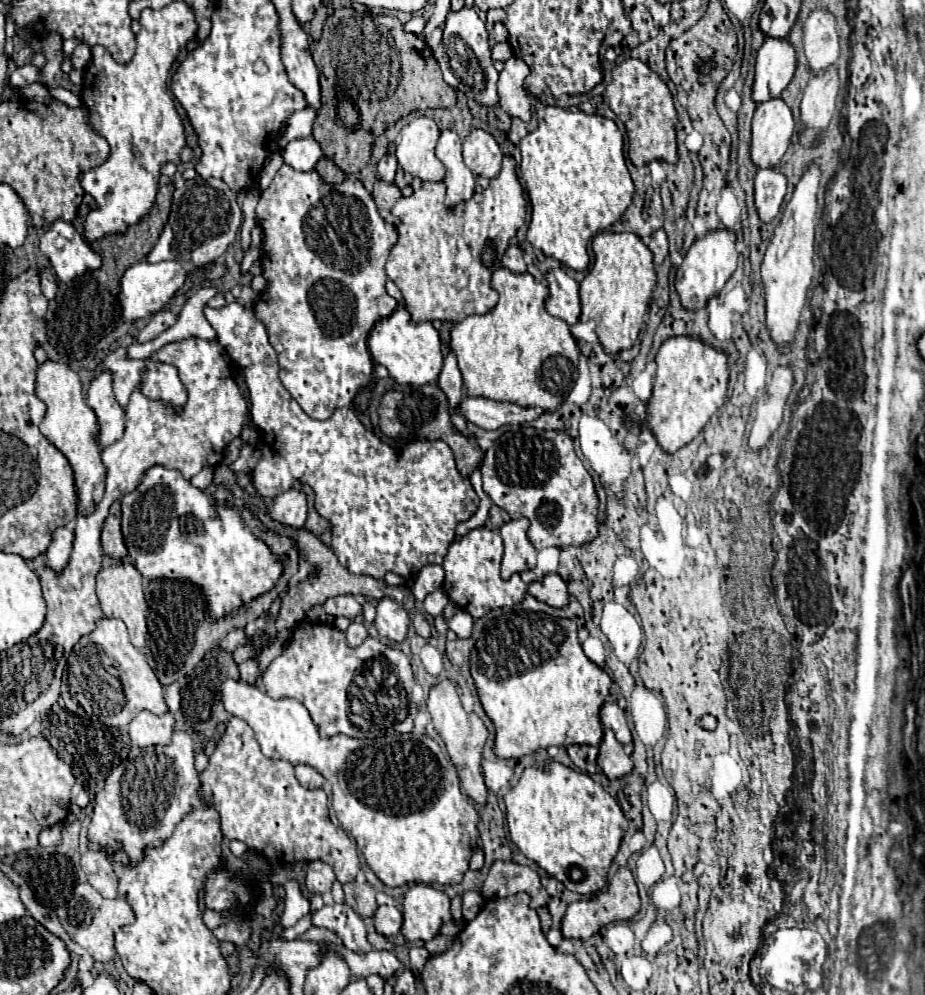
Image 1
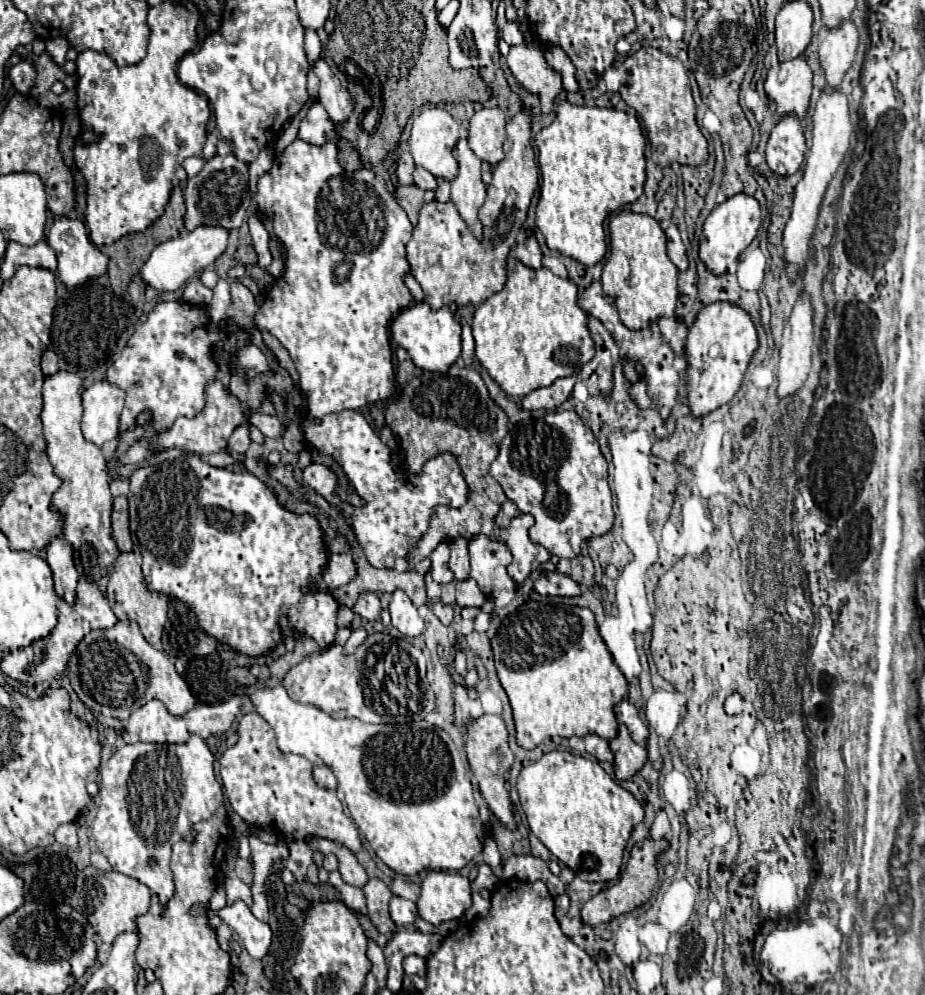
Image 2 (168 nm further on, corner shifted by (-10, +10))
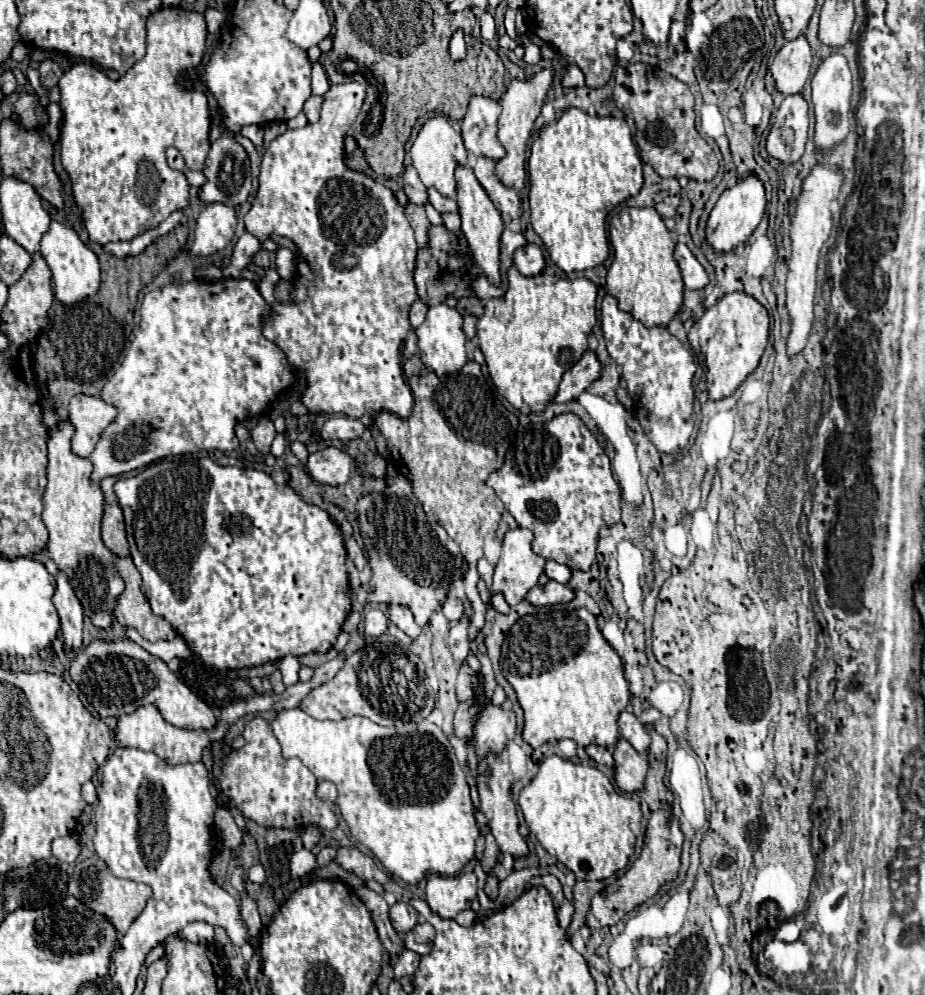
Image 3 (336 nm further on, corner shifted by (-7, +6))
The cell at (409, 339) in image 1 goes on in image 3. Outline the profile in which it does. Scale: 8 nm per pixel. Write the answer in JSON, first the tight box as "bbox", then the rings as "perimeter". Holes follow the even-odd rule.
{"bbox":[414,303,466,377],"perimeter":[[[446,303],[430,307],[424,323],[418,325],[414,331],[416,331],[416,337],[418,337],[418,349],[420,349],[422,363],[430,371],[434,371],[438,377],[442,377],[446,373],[454,373],[466,363],[466,347],[464,347],[466,335],[462,331],[462,317],[456,309],[448,307]]]}

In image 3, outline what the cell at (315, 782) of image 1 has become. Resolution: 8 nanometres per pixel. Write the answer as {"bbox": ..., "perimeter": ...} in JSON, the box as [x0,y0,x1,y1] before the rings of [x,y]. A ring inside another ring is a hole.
{"bbox":[316,781,336,803],"perimeter":[[[320,781],[316,793],[318,793],[320,799],[324,799],[328,803],[334,803],[336,801],[336,785],[332,781]]]}

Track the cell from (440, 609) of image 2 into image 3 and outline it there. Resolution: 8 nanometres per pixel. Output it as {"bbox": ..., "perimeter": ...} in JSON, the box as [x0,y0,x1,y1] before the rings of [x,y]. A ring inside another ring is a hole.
{"bbox":[442,597,464,621],"perimeter":[[[448,597],[448,599],[444,601],[444,605],[442,605],[442,613],[444,613],[444,617],[446,617],[448,621],[458,621],[458,619],[464,615],[464,605],[462,605],[462,601],[456,599],[456,597]]]}

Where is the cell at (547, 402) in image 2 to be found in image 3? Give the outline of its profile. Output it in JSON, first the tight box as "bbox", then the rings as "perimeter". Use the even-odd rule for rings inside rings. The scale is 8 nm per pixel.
{"bbox":[554,351,600,403],"perimeter":[[[586,351],[582,359],[564,373],[562,383],[558,387],[558,393],[554,397],[554,403],[566,403],[572,399],[578,399],[582,391],[590,387],[592,381],[600,377],[600,363],[594,355],[594,351]]]}

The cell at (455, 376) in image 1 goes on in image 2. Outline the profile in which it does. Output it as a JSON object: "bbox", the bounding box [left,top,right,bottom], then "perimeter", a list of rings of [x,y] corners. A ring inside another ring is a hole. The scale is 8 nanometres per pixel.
{"bbox":[461,325,475,365],"perimeter":[[[463,325],[463,353],[461,357],[465,359],[467,365],[471,365],[471,357],[474,355],[475,341],[473,335],[471,335],[471,325]]]}

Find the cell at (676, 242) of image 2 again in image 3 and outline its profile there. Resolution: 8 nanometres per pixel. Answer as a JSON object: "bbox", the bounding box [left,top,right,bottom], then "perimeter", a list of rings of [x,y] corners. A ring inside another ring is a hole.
{"bbox":[674,243,708,289],"perimeter":[[[676,243],[674,259],[682,271],[686,289],[702,289],[708,285],[708,275],[704,271],[704,267],[696,261],[696,257],[690,253],[690,249],[684,243]]]}

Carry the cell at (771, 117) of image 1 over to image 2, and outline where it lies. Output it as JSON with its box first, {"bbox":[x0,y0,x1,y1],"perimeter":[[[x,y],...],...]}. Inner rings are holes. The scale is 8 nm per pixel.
{"bbox":[765,55,813,117],"perimeter":[[[803,55],[781,61],[769,69],[765,91],[777,103],[779,115],[797,113],[799,117],[805,117],[811,97],[811,79],[813,71]]]}

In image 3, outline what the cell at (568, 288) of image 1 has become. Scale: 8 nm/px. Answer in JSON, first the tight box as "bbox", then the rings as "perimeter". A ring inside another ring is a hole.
{"bbox":[600,295,696,453],"perimeter":[[[604,295],[600,315],[608,353],[622,369],[626,389],[634,399],[636,419],[658,451],[678,453],[694,431],[692,377],[696,363],[692,353],[676,337],[672,337],[666,327],[646,329],[628,313],[620,311],[618,301],[612,295]]]}

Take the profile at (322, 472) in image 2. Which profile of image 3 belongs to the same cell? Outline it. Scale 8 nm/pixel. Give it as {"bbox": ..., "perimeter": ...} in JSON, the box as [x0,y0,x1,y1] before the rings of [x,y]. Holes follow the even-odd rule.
{"bbox":[306,447,352,485],"perimeter":[[[336,447],[312,453],[306,463],[310,477],[320,485],[344,485],[350,477],[350,467],[352,459]]]}

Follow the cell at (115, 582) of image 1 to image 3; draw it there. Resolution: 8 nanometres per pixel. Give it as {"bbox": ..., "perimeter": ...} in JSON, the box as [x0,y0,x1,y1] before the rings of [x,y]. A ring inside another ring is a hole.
{"bbox":[114,556,176,643],"perimeter":[[[129,556],[124,559],[116,559],[116,569],[126,583],[124,593],[116,599],[116,607],[114,607],[116,621],[120,625],[134,627],[150,643],[160,641],[160,639],[174,639],[176,633],[172,629],[172,625],[164,617],[154,615],[152,609],[148,607],[148,601],[140,589],[142,579],[140,579],[140,573],[134,567],[132,559]]]}

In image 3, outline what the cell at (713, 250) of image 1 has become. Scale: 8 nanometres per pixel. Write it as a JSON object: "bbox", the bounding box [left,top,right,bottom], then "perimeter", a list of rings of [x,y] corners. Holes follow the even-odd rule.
{"bbox":[706,177,766,255],"perimeter":[[[748,177],[744,181],[738,181],[734,187],[726,189],[720,199],[716,201],[708,223],[706,223],[706,241],[712,245],[712,249],[722,255],[734,251],[738,245],[746,243],[748,237],[754,233],[758,223],[762,221],[766,209],[766,197],[764,197],[764,187],[756,177]]]}

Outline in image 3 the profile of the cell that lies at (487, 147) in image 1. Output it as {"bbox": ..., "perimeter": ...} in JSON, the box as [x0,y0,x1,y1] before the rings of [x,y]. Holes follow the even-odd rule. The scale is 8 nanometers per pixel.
{"bbox":[462,97,504,159],"perimeter":[[[472,97],[468,113],[462,119],[462,139],[466,149],[476,157],[502,159],[504,147],[500,145],[498,133],[500,103],[488,97]]]}

